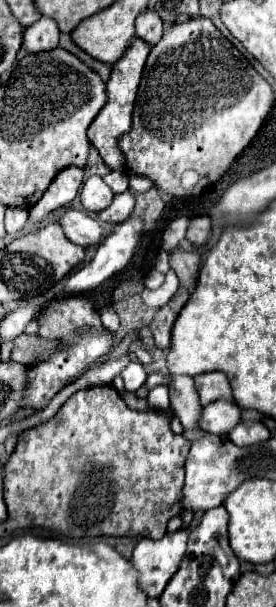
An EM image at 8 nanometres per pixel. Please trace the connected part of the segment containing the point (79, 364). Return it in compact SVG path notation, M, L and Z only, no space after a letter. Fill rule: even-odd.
M73 296L73 300L61 300L61 304L49 304L49 308L45 308L41 316L37 316L37 322L39 322L39 332L37 332L39 338L61 344L61 348L55 350L47 360L39 360L27 368L27 388L23 394L23 408L43 410L63 386L85 374L85 370L97 358L105 356L113 348L113 332L103 328L99 314L85 296ZM85 326L91 330L81 332Z

